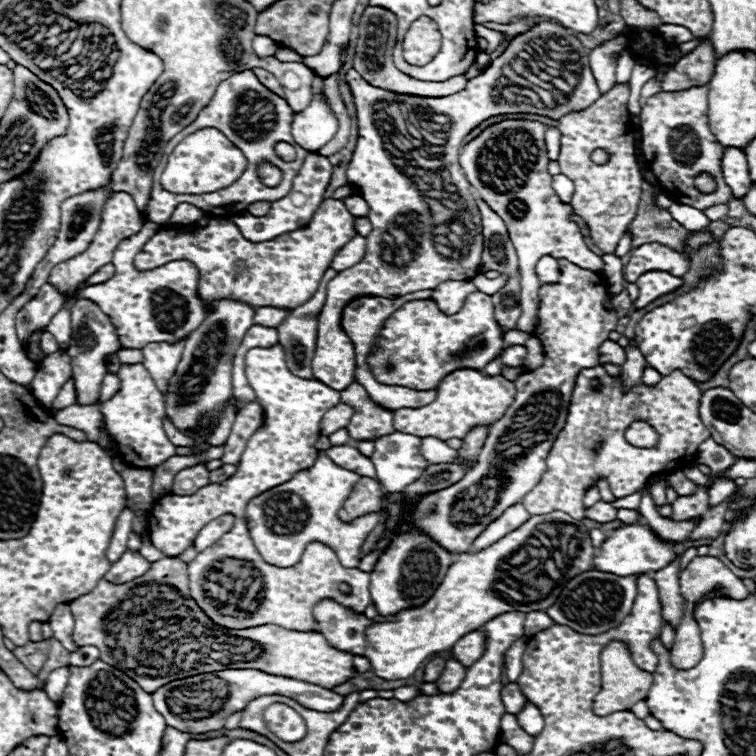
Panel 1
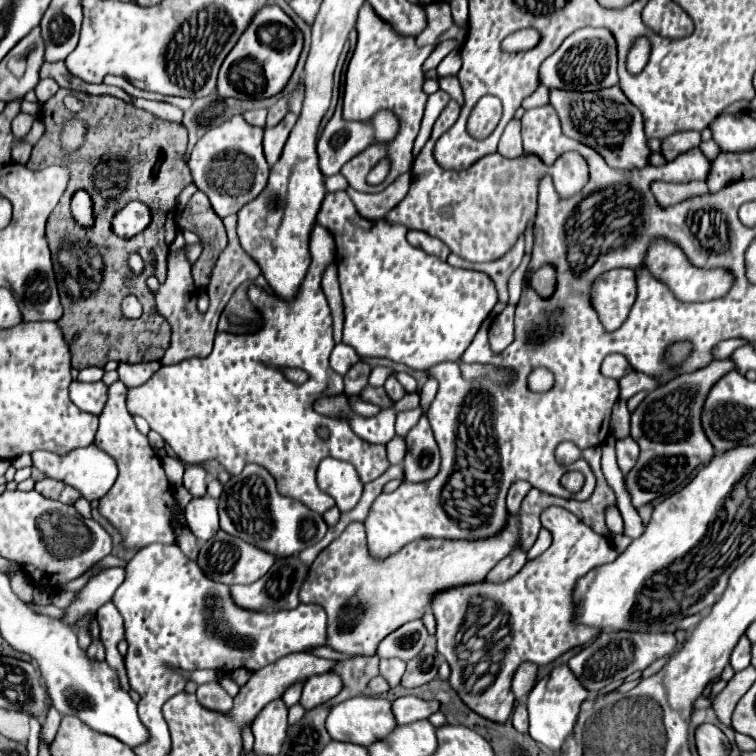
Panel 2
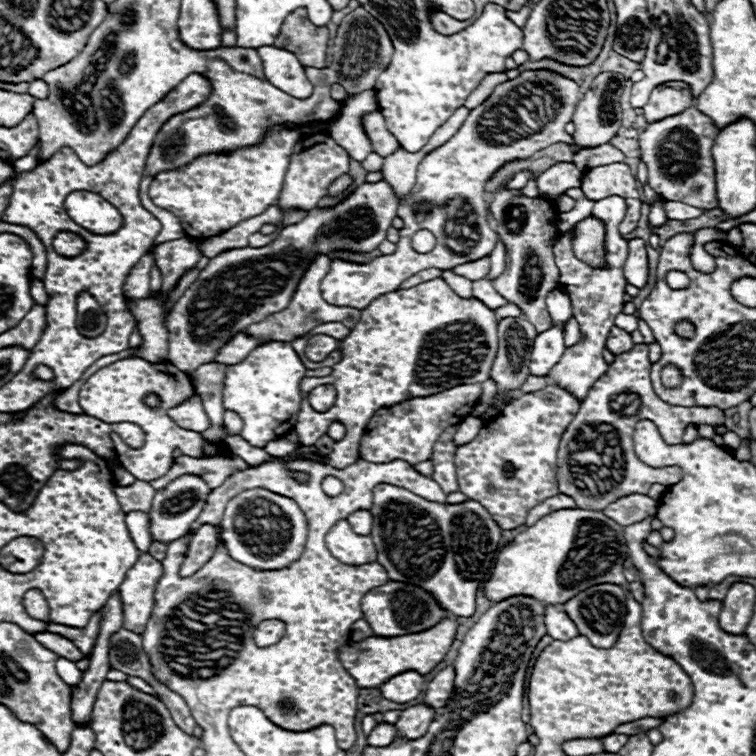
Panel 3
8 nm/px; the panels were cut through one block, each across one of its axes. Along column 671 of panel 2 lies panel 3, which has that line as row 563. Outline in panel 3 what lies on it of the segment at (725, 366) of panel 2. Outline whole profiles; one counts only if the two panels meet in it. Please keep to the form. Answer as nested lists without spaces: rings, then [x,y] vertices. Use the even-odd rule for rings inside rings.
[[[376,486],[372,504],[374,528],[370,532],[378,550],[378,562],[386,566],[390,580],[408,582],[430,592],[450,614],[470,618],[476,610],[476,592],[490,578],[496,558],[488,558],[500,548],[500,526],[476,500],[462,504],[436,504],[398,488]]]

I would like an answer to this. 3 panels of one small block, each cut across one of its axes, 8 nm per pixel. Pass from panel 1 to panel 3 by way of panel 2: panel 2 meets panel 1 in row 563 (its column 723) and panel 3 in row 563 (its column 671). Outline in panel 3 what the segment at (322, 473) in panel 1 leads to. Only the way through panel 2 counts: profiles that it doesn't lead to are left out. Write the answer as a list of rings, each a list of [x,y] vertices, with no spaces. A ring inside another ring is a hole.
[[[262,488],[246,490],[232,498],[218,530],[228,554],[236,562],[256,570],[278,570],[288,566],[302,554],[306,542],[306,518],[296,502]]]

